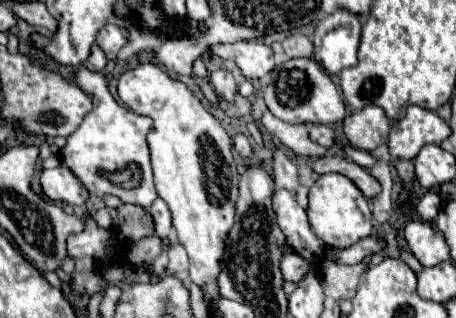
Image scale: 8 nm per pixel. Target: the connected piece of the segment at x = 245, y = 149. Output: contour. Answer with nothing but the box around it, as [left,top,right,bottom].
[232,134,252,158]

